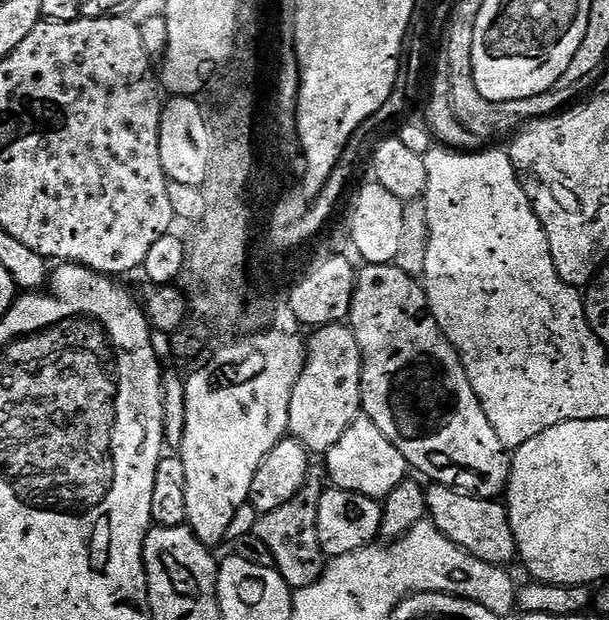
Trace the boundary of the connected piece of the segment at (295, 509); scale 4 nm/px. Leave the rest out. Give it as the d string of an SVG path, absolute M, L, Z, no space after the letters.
M315 479L301 487L288 503L282 504L269 513L259 514L254 532L270 551L276 564L276 570L282 575L288 588L295 591L310 587L324 574L326 558L318 543L318 503L322 499L325 486Z

